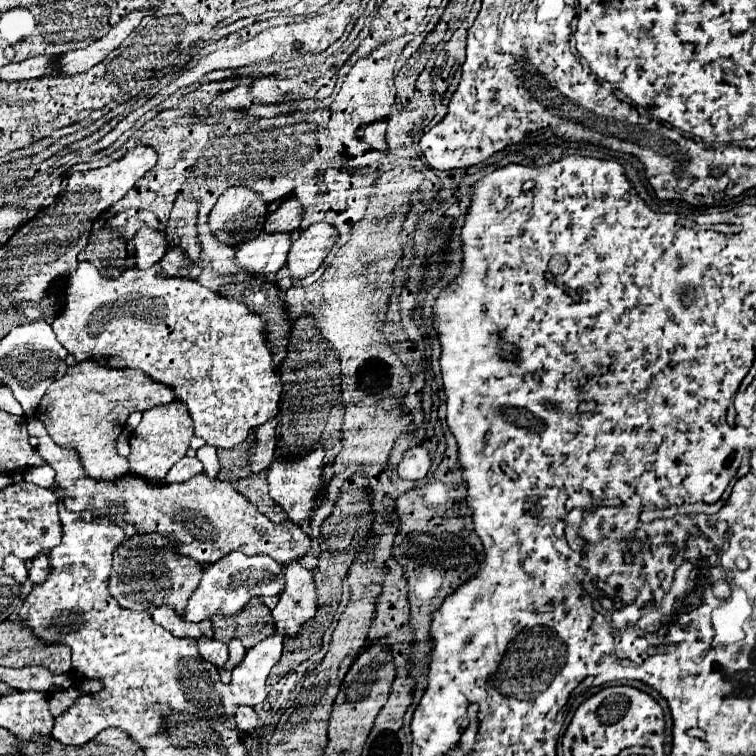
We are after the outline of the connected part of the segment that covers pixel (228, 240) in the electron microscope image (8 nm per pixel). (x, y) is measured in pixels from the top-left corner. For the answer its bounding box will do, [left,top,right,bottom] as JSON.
[207,188,267,246]

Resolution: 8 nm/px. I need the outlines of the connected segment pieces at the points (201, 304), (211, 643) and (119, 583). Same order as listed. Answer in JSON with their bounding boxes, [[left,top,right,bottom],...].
[[51,262,281,448],[197,636,229,666],[109,534,203,614]]

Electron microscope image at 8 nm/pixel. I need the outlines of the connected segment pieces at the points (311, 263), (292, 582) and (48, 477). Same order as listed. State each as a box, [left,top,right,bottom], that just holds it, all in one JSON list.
[[287,224,337,280],[271,564,317,636],[23,464,55,488]]

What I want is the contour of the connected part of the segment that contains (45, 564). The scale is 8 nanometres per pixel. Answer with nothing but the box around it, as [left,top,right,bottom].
[29,554,51,584]

